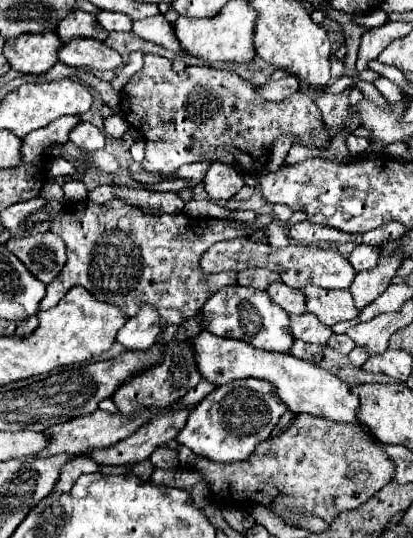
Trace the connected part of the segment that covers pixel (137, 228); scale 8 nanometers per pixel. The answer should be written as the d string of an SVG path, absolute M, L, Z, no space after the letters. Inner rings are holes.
M83 199L83 201L77 201L77 203L67 203L65 209L63 209L61 213L57 213L57 217L51 221L51 231L55 231L55 233L63 239L63 243L65 243L65 247L67 247L67 263L65 263L65 267L61 269L59 277L57 277L53 283L47 285L47 295L45 295L45 299L41 301L41 309L55 307L55 305L63 299L63 295L69 291L69 287L73 287L73 285L83 285L95 299L105 301L105 303L113 303L113 305L117 303L119 309L123 309L129 317L137 315L137 313L139 313L139 307L141 307L143 303L149 303L149 305L153 305L153 307L159 311L159 315L165 317L165 319L161 319L161 325L179 325L183 319L187 319L187 317L199 313L199 309L205 305L205 301L207 301L213 293L217 293L221 287L237 285L237 273L207 275L207 273L201 273L201 269L197 269L197 265L199 265L201 253L205 253L205 249L209 249L211 245L215 245L217 241L223 241L223 239L243 237L243 235L245 235L243 229L245 229L245 227L237 227L237 225L235 225L233 221L229 221L229 219L211 219L211 217L197 217L197 219L193 219L193 217L183 215L183 213L181 213L181 215L161 215L161 217L157 217L157 215L143 215L139 209L133 209L133 207L129 207L129 205L125 205L125 203L117 201L117 199L107 201L107 203L103 203L103 205L93 203L93 201L89 201L89 199Z

